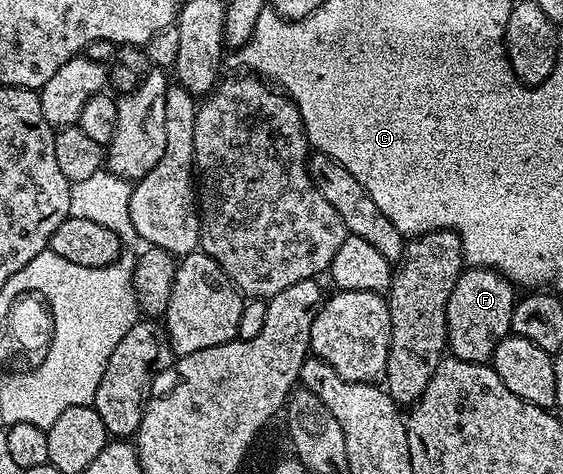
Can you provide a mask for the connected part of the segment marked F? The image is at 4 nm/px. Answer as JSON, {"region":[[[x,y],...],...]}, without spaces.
{"region":[[[465,267],[446,306],[447,351],[471,364],[491,361],[498,342],[512,332],[512,311],[517,299],[518,292],[512,281],[495,268]]]}

